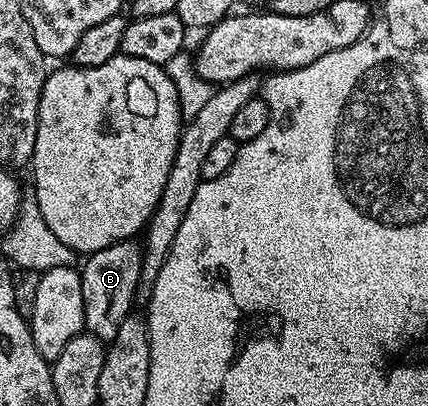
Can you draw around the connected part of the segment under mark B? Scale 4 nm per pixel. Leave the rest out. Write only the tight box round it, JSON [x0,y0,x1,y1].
[80,241,142,343]

